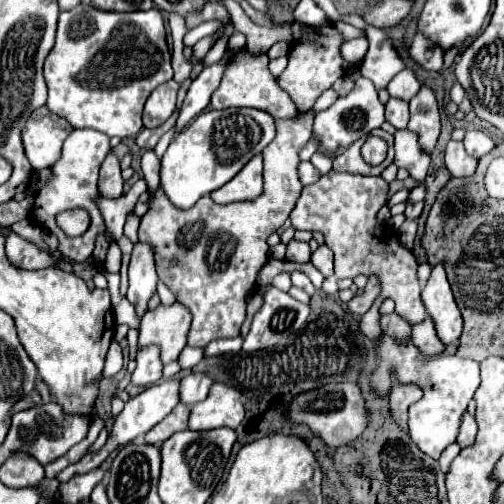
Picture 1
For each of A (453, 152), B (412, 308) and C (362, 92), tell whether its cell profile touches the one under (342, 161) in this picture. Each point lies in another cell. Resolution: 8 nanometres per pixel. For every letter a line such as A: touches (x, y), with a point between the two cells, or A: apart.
A: apart
B: touches (355, 173)
C: touches (353, 144)

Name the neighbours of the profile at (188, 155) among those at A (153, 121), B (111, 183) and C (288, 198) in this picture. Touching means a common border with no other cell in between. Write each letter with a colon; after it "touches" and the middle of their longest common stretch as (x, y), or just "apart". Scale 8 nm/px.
A: apart
B: apart
C: touches (179, 208)

